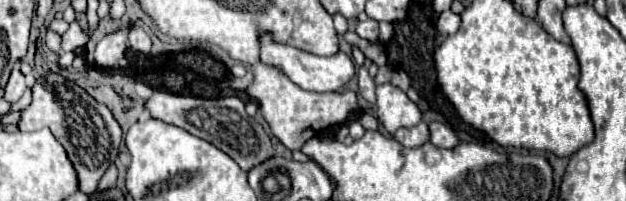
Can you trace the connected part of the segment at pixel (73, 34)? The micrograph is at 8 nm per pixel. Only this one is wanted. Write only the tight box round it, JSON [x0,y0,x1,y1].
[62,20,88,50]

